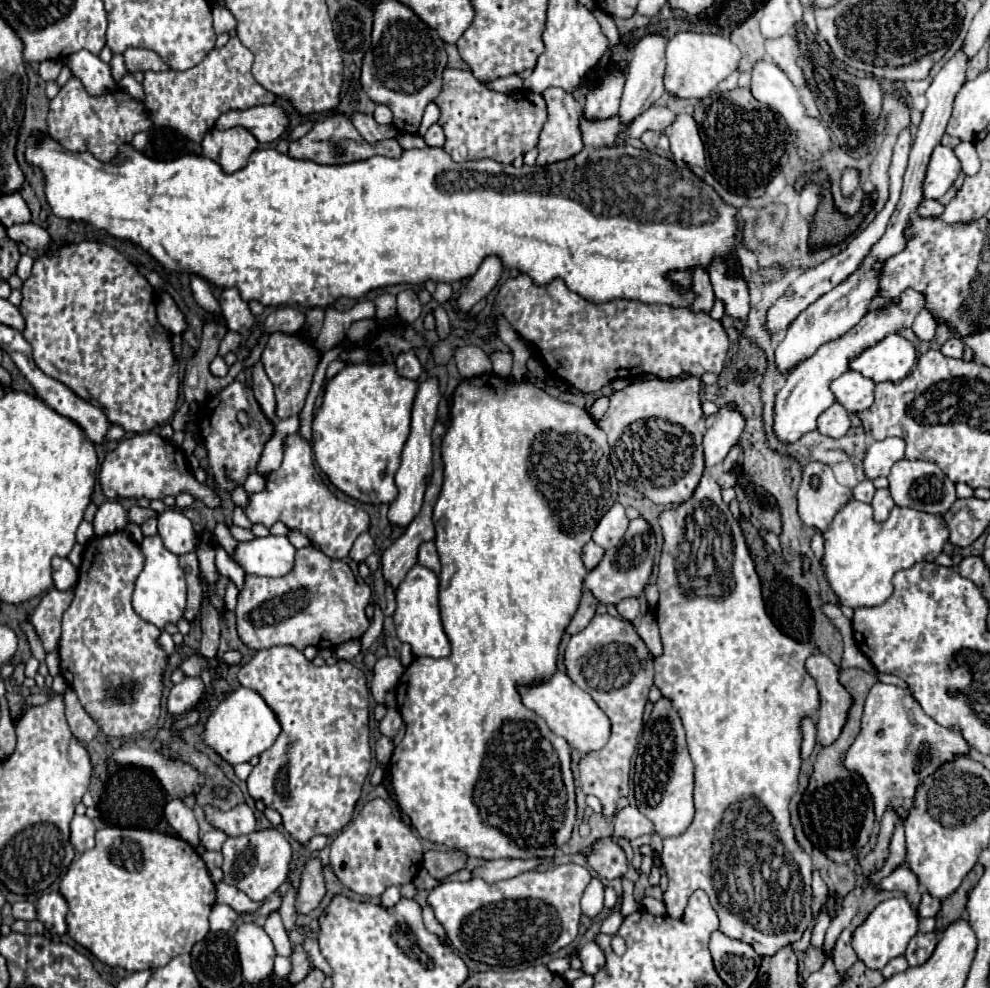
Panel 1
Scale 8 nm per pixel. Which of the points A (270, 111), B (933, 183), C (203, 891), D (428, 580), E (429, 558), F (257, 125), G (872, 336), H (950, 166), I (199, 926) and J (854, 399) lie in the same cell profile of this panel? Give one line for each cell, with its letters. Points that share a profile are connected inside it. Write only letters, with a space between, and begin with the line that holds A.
A F
B H
C I
D
E
G
J

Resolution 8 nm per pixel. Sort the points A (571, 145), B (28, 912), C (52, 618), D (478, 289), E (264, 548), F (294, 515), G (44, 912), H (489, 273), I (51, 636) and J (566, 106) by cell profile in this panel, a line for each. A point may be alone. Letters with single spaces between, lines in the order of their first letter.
A J
B
C I
D H
E
F
G

